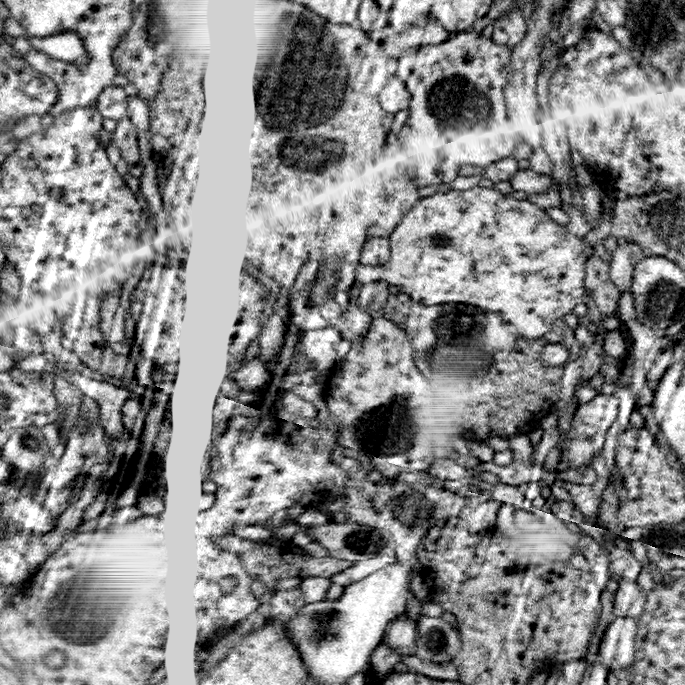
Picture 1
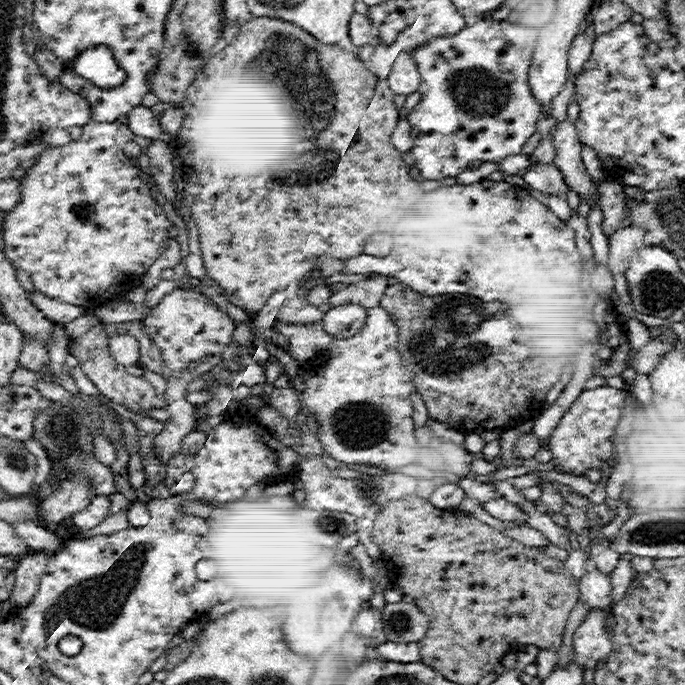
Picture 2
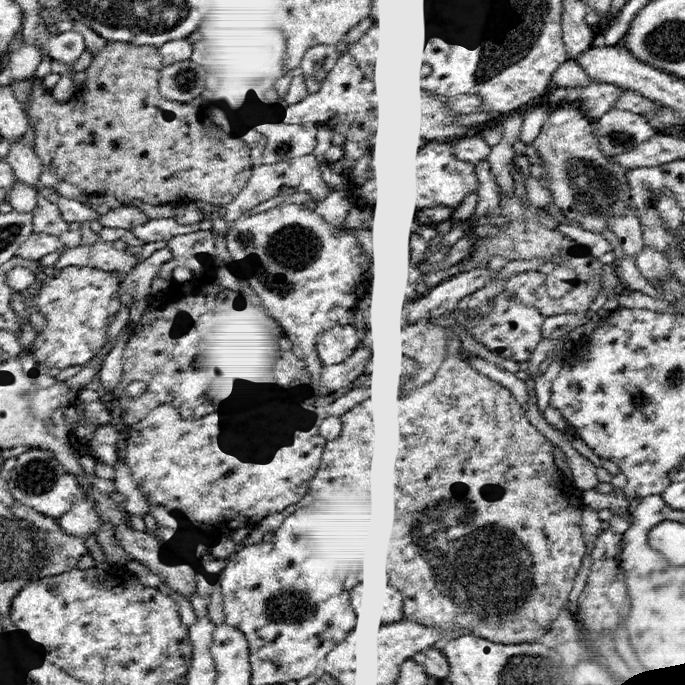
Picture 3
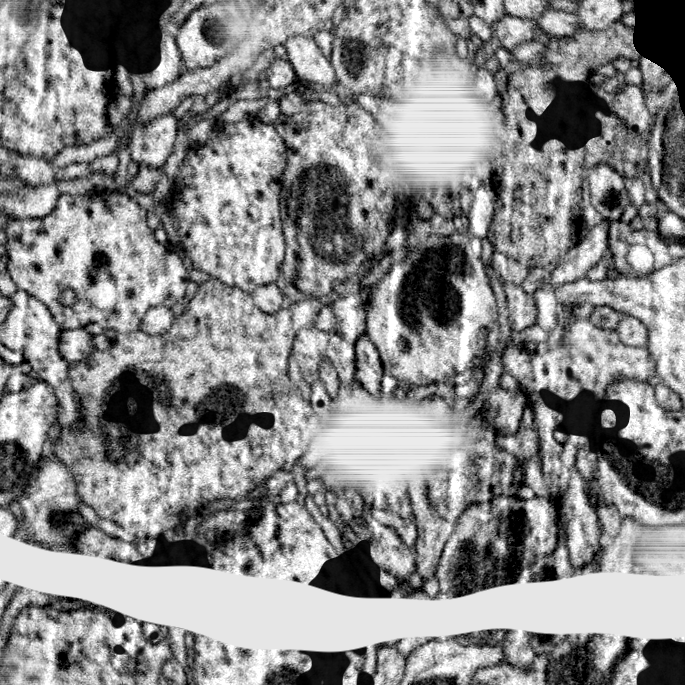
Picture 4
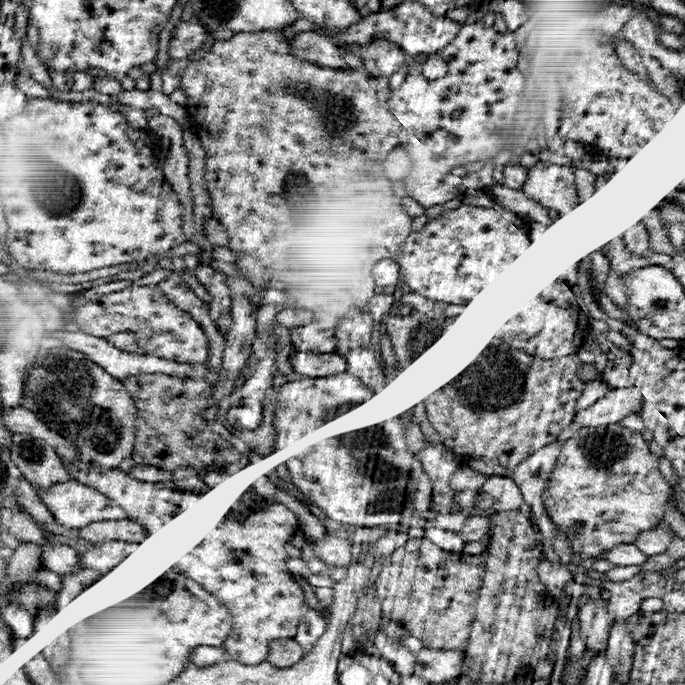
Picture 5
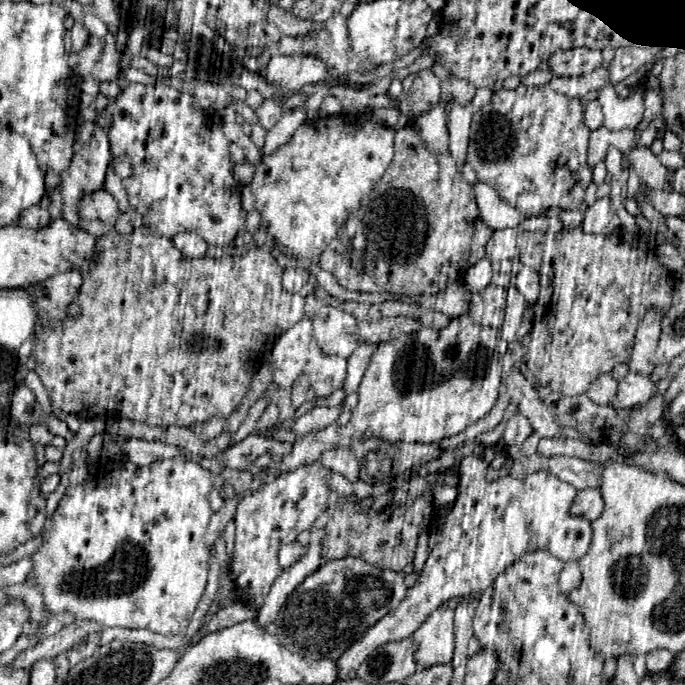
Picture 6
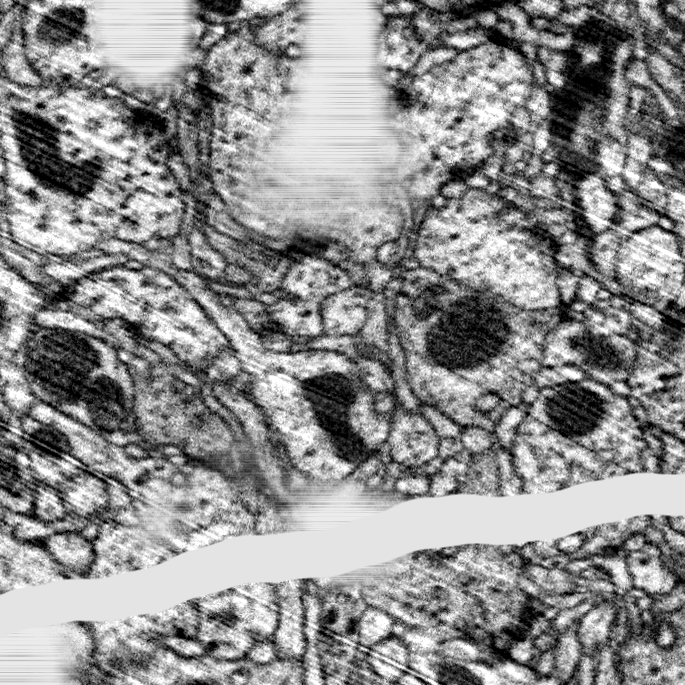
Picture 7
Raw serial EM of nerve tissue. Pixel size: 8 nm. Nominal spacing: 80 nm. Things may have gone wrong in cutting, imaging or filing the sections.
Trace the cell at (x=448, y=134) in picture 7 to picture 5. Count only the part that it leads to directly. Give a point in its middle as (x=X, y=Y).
(x=442, y=124)

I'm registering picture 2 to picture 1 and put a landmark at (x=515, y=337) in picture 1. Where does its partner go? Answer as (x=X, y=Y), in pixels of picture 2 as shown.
(x=510, y=328)

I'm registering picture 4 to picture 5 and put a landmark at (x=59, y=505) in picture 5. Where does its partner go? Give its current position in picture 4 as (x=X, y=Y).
(x=587, y=536)

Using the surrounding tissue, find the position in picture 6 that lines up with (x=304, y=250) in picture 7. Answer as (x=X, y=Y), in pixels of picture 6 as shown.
(x=261, y=356)

